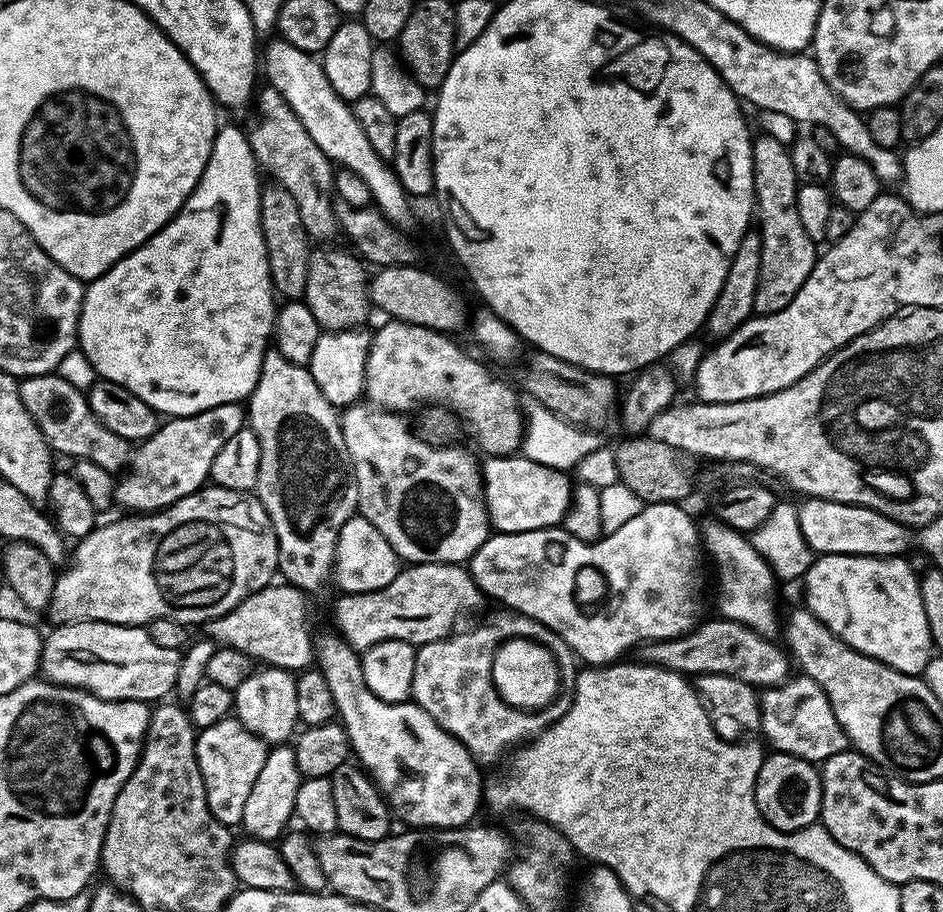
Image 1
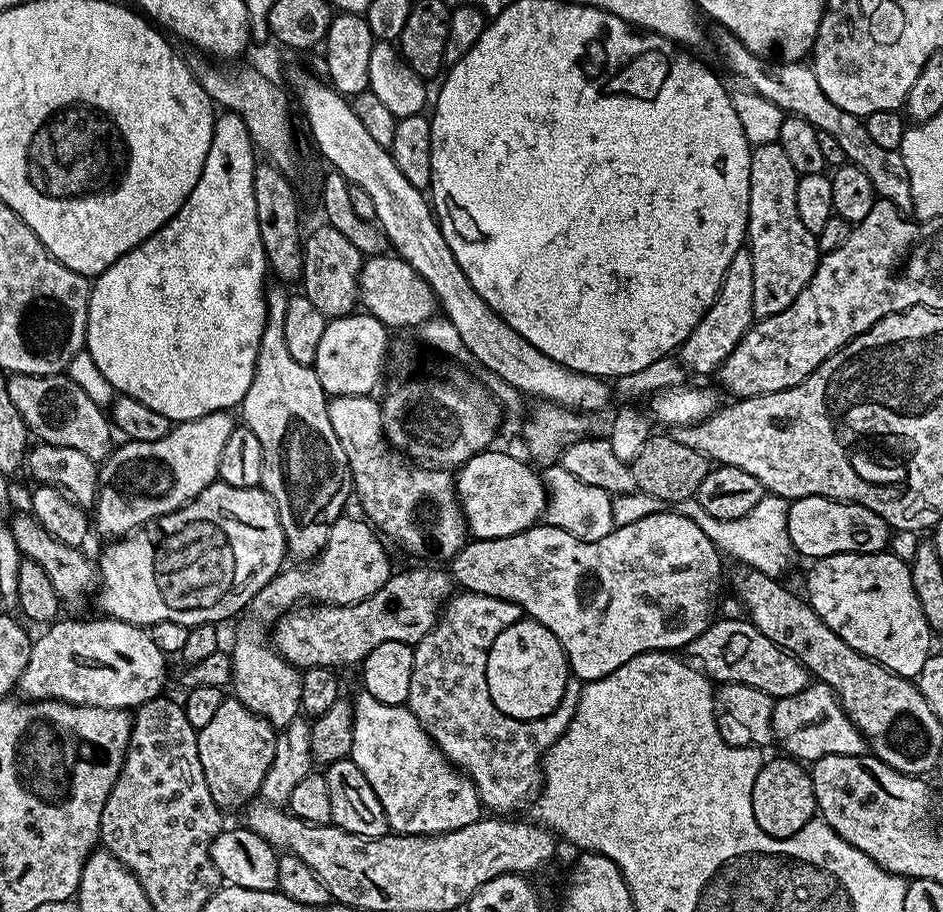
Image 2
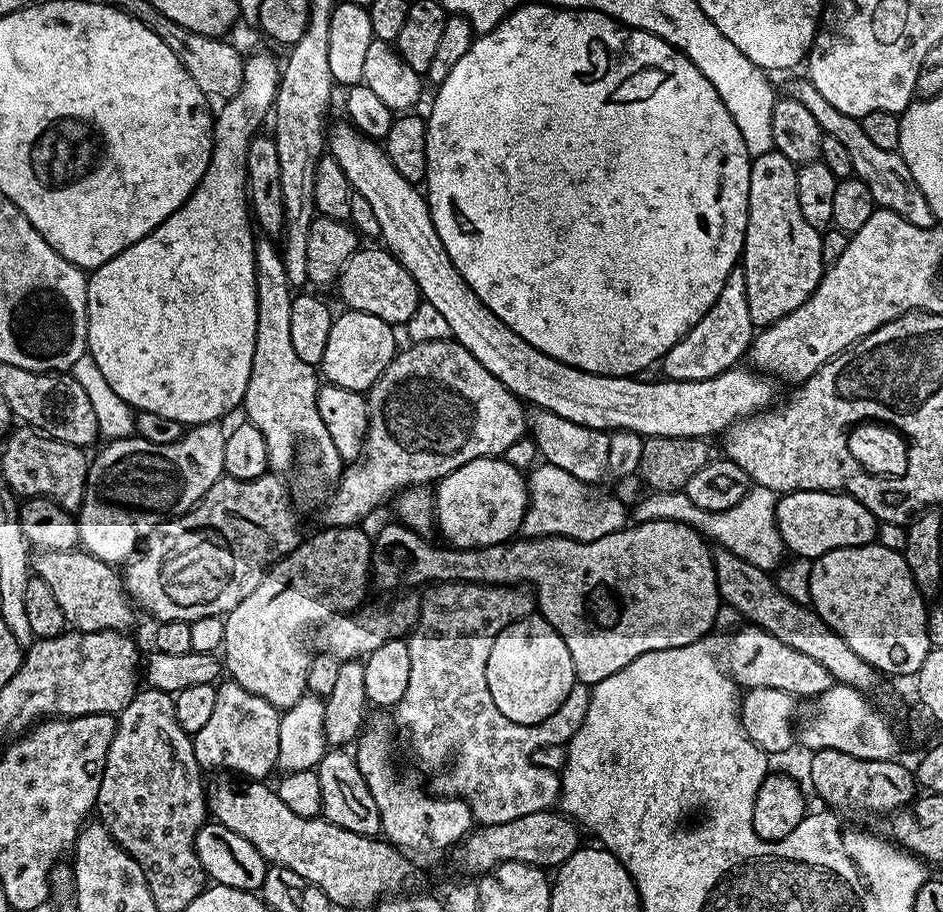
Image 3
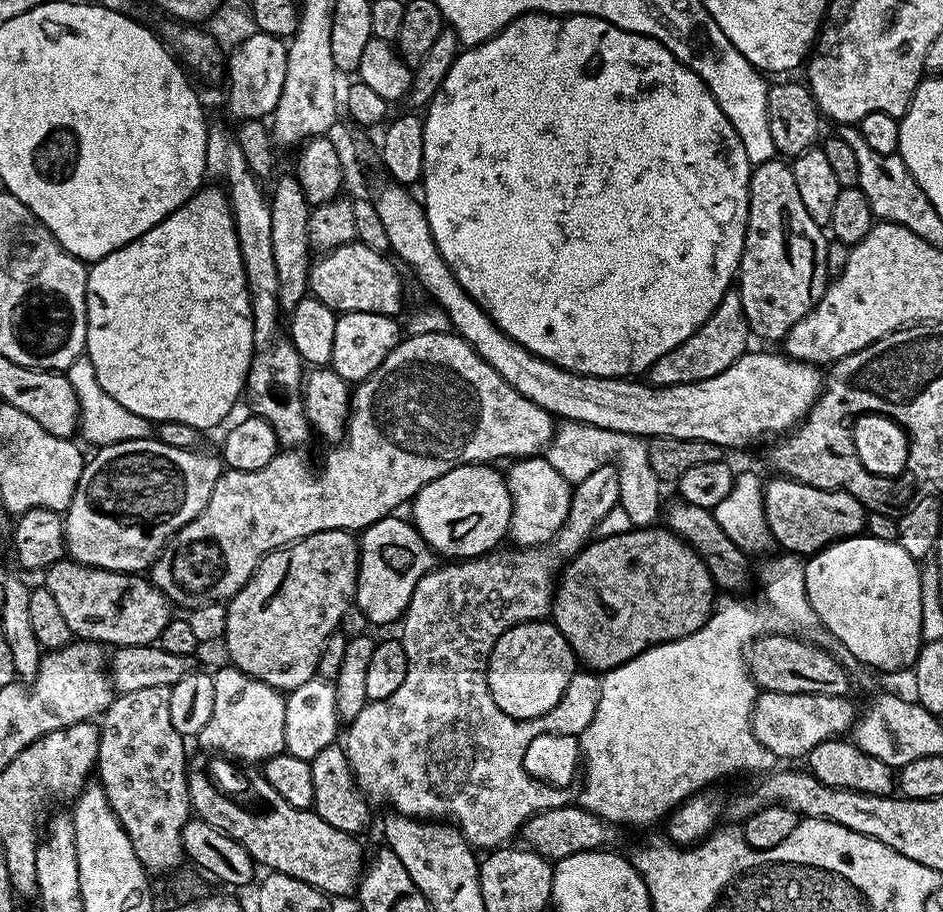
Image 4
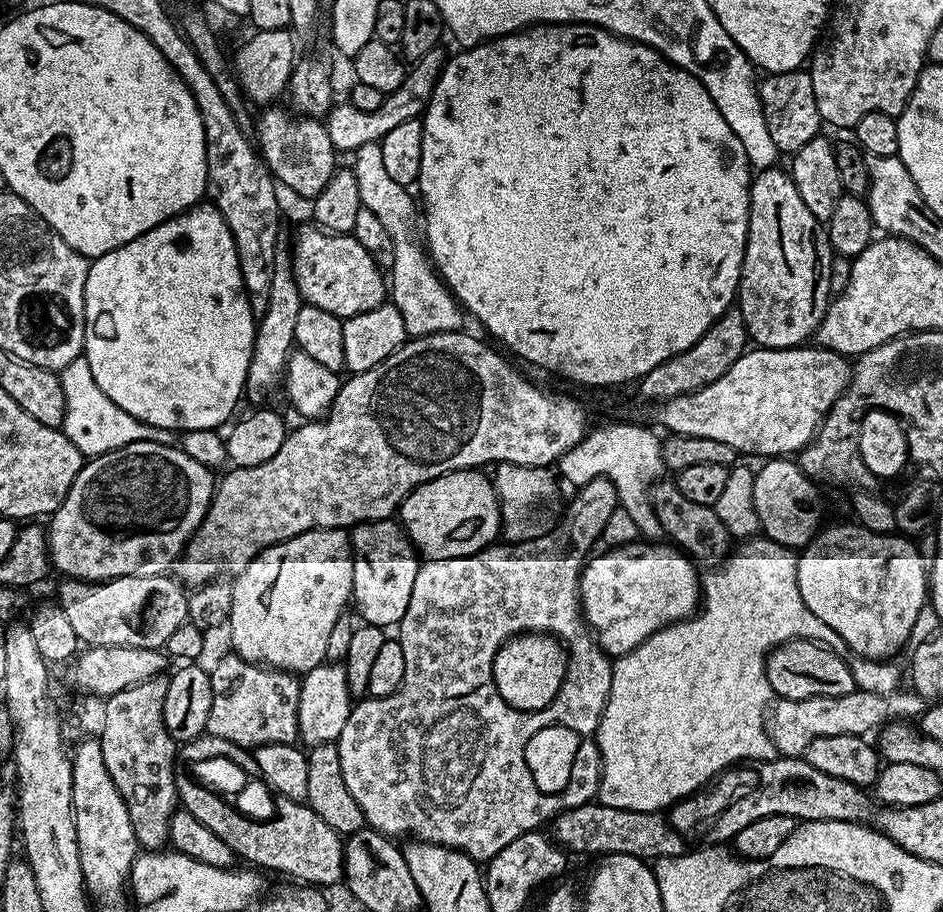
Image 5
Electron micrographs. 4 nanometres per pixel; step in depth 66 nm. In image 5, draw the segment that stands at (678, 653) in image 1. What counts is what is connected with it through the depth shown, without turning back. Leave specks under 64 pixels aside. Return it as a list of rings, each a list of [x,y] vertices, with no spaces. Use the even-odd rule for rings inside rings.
[[[788,640],[767,655],[766,678],[781,700],[805,700],[819,696],[841,696],[857,691],[847,662],[814,640]]]

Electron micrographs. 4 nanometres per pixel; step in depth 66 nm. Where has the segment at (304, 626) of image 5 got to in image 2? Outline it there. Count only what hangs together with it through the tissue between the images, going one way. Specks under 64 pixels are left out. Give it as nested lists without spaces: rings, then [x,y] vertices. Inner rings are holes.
[[[345,514],[338,518],[338,522],[334,522],[334,526],[332,527],[332,529],[330,530],[330,534],[328,535],[326,546],[322,549],[322,551],[319,552],[318,555],[316,555],[315,560],[311,562],[300,562],[295,566],[292,566],[296,568],[291,568],[291,566],[285,567],[266,586],[262,586],[262,590],[258,590],[258,594],[254,599],[251,600],[251,602],[249,602],[246,609],[247,615],[252,615],[256,620],[246,621],[245,624],[237,630],[236,645],[234,645],[233,648],[230,648],[230,655],[232,658],[232,683],[230,685],[230,688],[231,691],[236,691],[233,692],[235,699],[242,701],[245,706],[250,709],[250,711],[261,716],[266,722],[270,722],[272,724],[272,727],[277,730],[286,727],[286,725],[288,725],[290,722],[294,722],[301,715],[302,709],[300,707],[300,699],[302,698],[302,682],[300,681],[300,677],[302,675],[302,672],[301,669],[296,668],[288,660],[284,659],[284,657],[276,651],[275,647],[269,646],[270,640],[266,635],[266,628],[264,632],[264,624],[268,624],[267,626],[273,625],[277,620],[280,619],[281,616],[284,615],[285,612],[297,606],[303,605],[305,602],[315,602],[318,604],[357,604],[358,602],[362,602],[366,598],[370,598],[370,594],[374,594],[384,583],[387,582],[387,580],[389,580],[392,575],[394,575],[394,567],[392,568],[391,562],[388,561],[388,552],[386,549],[384,549],[385,541],[382,539],[381,533],[377,531],[377,529],[373,528],[371,523],[369,523],[367,519],[361,518],[359,515],[356,516]]]

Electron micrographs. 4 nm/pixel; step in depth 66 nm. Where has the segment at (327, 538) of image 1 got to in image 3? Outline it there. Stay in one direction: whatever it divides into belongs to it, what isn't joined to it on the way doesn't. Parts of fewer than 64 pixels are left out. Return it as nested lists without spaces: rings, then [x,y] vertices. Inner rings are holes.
[[[268,238],[256,241],[256,301],[258,302],[258,326],[254,334],[254,362],[250,370],[250,382],[246,386],[246,394],[242,401],[242,412],[245,412],[247,423],[256,424],[262,430],[262,438],[266,438],[268,451],[268,467],[288,486],[289,497],[297,509],[316,508],[327,505],[336,490],[343,474],[346,462],[334,447],[334,441],[326,430],[326,422],[322,422],[322,414],[318,414],[318,398],[316,391],[321,381],[313,365],[302,362],[294,351],[294,342],[290,338],[290,306],[294,289],[286,278],[286,266],[279,247],[271,244]]]

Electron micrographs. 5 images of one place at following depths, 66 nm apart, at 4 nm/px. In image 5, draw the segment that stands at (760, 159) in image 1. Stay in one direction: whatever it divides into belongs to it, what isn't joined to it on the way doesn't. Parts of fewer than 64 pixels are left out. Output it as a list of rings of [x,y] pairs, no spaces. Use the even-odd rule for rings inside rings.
[[[780,166],[751,177],[748,237],[740,267],[738,307],[753,345],[799,348],[819,328],[830,303],[830,270],[834,255],[825,225],[806,210],[798,186]]]

